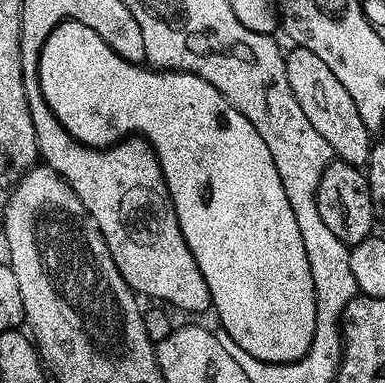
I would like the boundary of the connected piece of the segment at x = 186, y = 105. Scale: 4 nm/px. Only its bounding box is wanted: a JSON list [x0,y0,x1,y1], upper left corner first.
[38,21,316,365]

